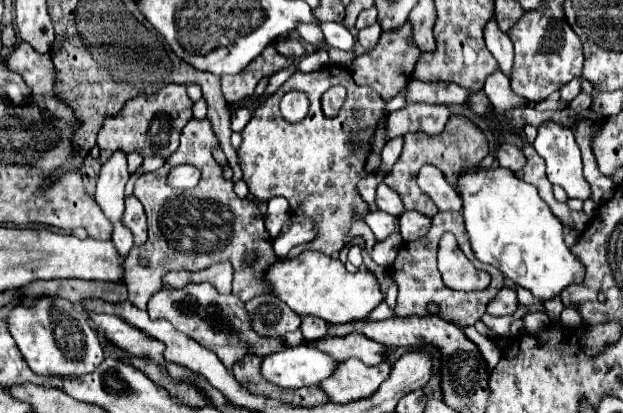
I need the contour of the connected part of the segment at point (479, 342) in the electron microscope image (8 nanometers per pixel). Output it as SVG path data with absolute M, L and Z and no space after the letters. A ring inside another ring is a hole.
M466 326L466 328L464 328L464 334L478 346L478 350L484 354L484 360L488 362L488 368L492 370L492 368L496 366L496 362L500 360L500 350L498 350L498 346L496 346L494 342L490 342L486 336L478 334L474 326Z

